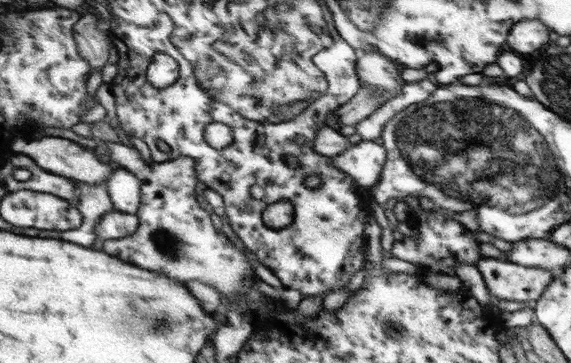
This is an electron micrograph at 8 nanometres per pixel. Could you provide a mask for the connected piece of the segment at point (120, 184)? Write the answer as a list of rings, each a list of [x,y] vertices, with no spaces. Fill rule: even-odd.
[[[121,167],[113,170],[106,183],[114,210],[137,215],[142,203],[139,178]]]

